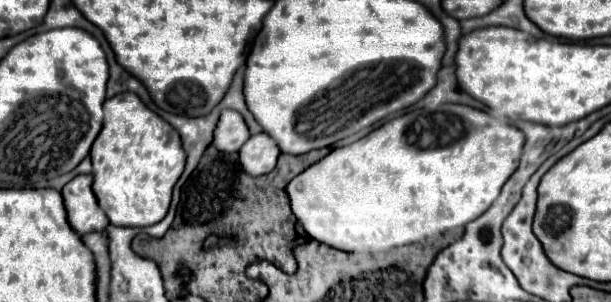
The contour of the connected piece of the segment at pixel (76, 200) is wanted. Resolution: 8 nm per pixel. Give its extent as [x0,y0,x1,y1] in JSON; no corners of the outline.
[64,174,108,234]

